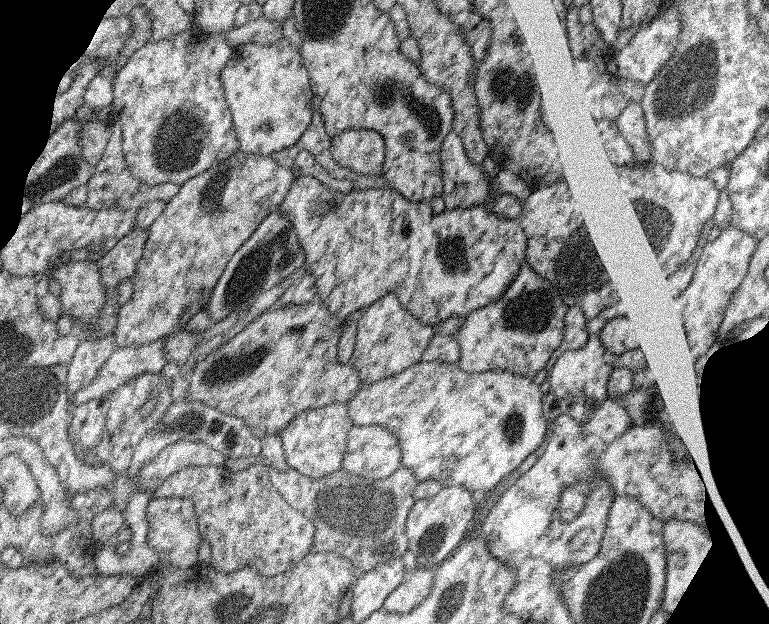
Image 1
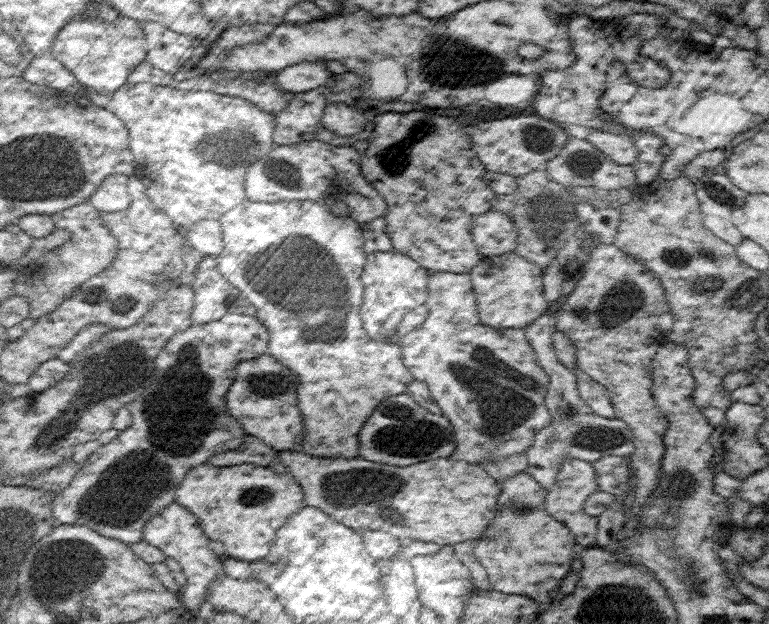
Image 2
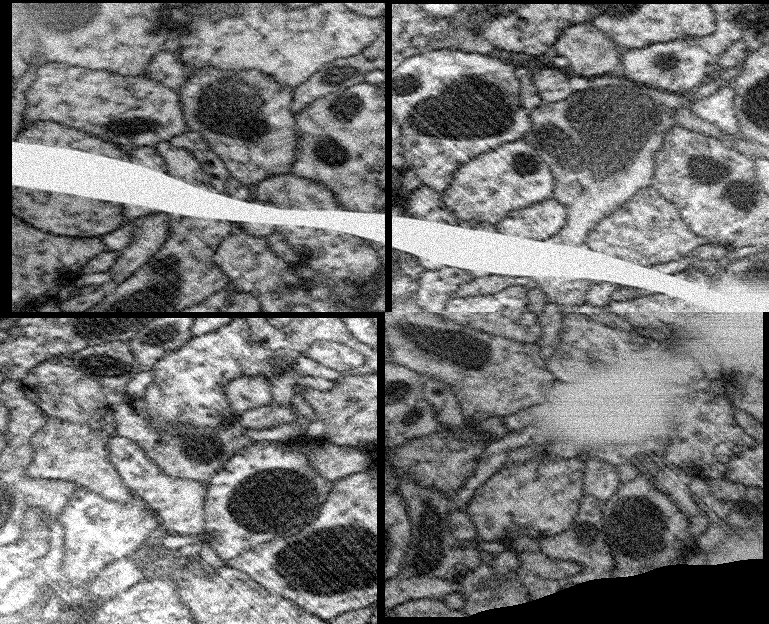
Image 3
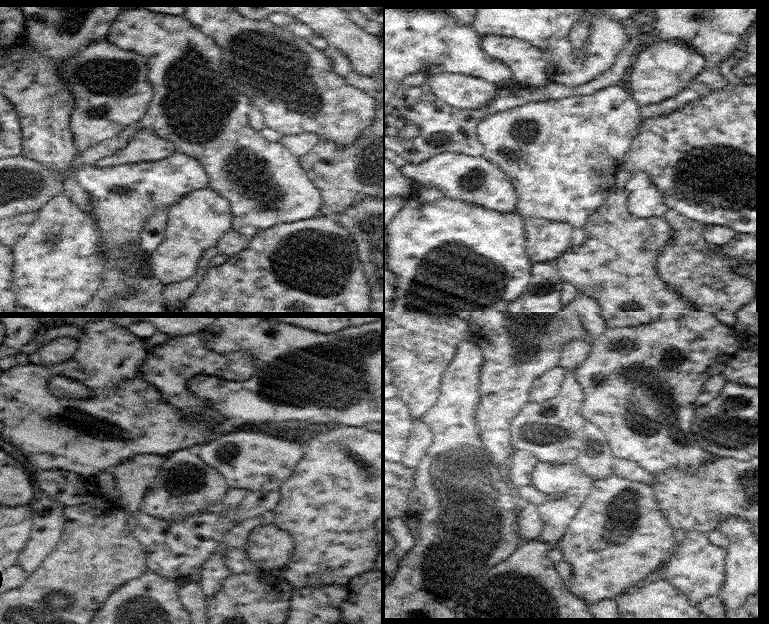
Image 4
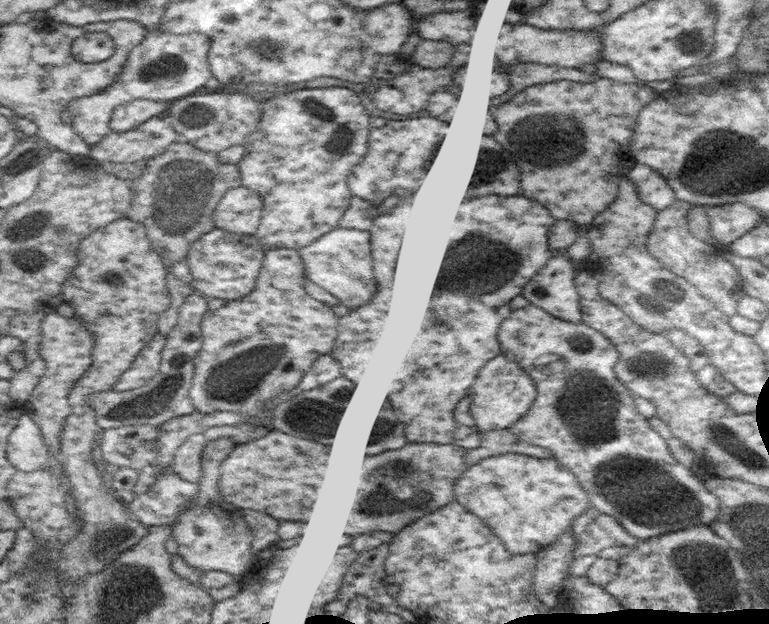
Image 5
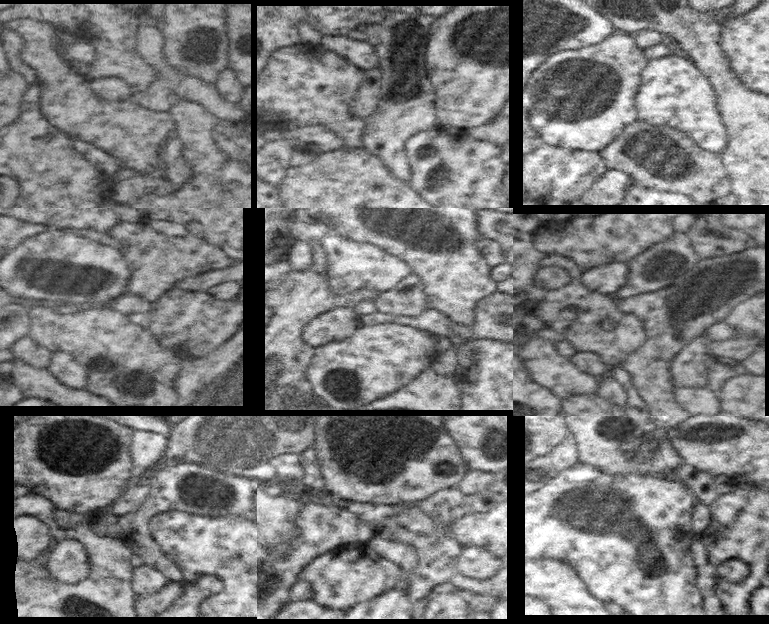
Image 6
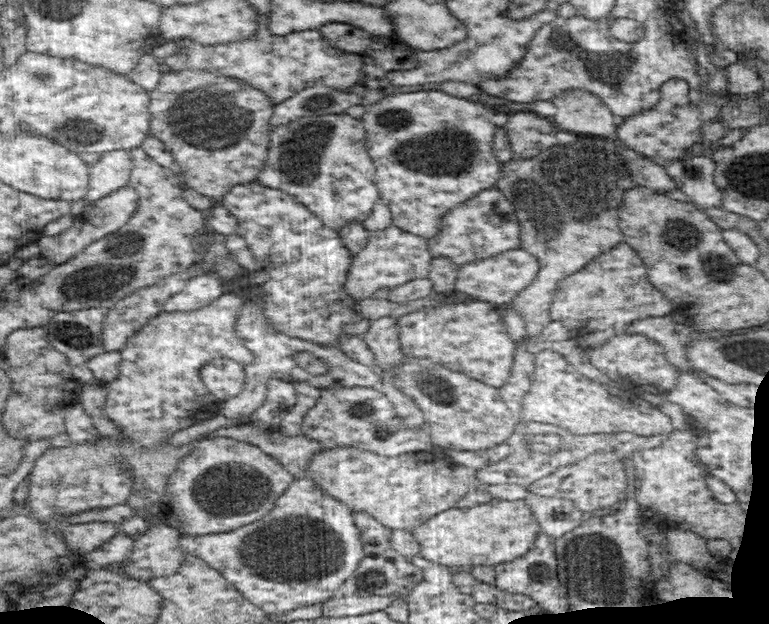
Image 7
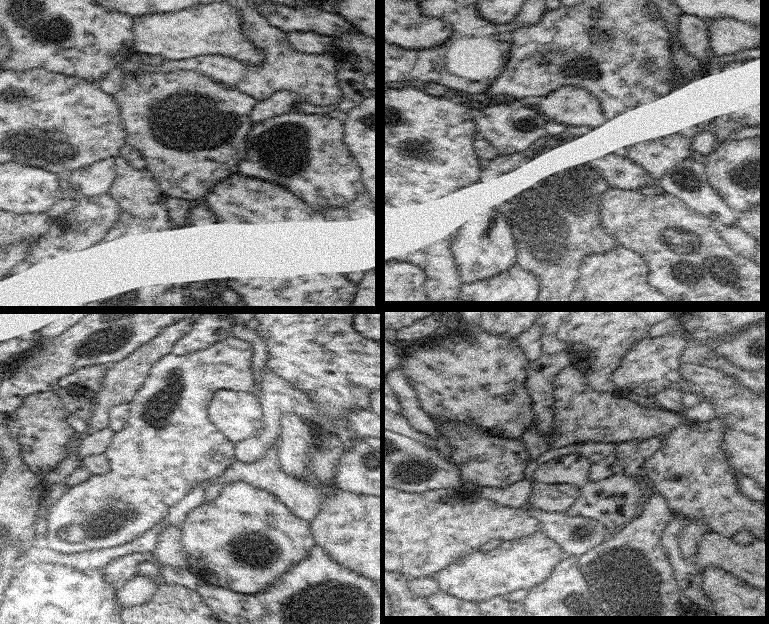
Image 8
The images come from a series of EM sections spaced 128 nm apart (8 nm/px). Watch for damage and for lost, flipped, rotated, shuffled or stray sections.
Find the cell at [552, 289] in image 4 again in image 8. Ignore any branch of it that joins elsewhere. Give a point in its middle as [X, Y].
[211, 329]

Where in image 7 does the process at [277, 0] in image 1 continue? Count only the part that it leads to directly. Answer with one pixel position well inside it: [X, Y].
[82, 539]

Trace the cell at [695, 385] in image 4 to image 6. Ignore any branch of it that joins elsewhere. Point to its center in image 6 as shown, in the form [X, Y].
[350, 265]

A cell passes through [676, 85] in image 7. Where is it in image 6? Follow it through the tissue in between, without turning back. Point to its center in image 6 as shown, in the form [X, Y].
[188, 487]

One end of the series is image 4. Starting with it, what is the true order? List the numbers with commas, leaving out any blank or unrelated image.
4, 2, 5, 1, 8, 7, 3, 6

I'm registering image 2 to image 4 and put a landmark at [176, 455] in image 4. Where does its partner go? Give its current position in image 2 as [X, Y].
[588, 137]

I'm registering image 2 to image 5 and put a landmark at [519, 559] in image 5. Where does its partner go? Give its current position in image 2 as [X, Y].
[243, 567]

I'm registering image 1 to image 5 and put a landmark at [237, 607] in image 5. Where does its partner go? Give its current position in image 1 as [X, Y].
[34, 255]

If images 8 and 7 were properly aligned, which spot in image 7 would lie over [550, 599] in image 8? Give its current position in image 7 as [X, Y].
[522, 573]

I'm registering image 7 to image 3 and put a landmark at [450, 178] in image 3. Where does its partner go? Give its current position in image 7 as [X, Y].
[418, 221]

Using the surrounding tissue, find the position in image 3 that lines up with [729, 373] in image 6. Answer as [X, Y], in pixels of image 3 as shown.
[115, 234]

